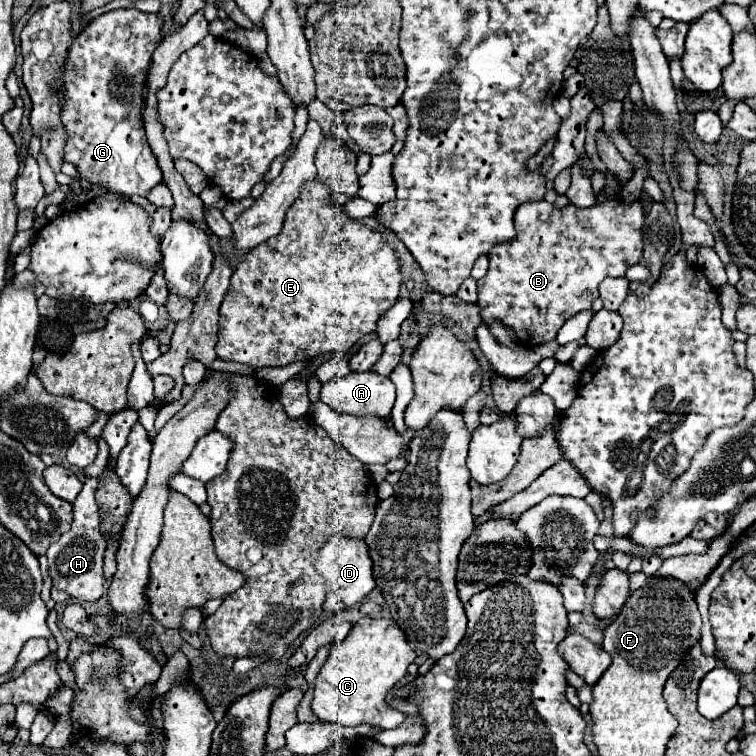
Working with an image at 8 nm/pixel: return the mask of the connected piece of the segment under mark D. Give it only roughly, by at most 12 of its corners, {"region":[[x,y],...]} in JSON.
{"region":[[333,537],[315,569],[343,609],[375,589],[365,541]]}

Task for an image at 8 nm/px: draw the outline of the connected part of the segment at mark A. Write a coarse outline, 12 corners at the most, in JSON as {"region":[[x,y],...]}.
{"region":[[347,373],[321,401],[349,415],[389,417],[395,385],[379,373]]}

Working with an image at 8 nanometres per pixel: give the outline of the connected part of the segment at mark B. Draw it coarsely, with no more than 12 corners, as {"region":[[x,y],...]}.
{"region":[[523,203],[485,325],[553,341],[641,261],[643,207]]}

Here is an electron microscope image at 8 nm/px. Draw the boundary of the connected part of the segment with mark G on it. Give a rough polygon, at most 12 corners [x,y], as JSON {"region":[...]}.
{"region":[[95,17],[61,121],[81,177],[127,197],[163,179],[139,121],[161,19]]}

